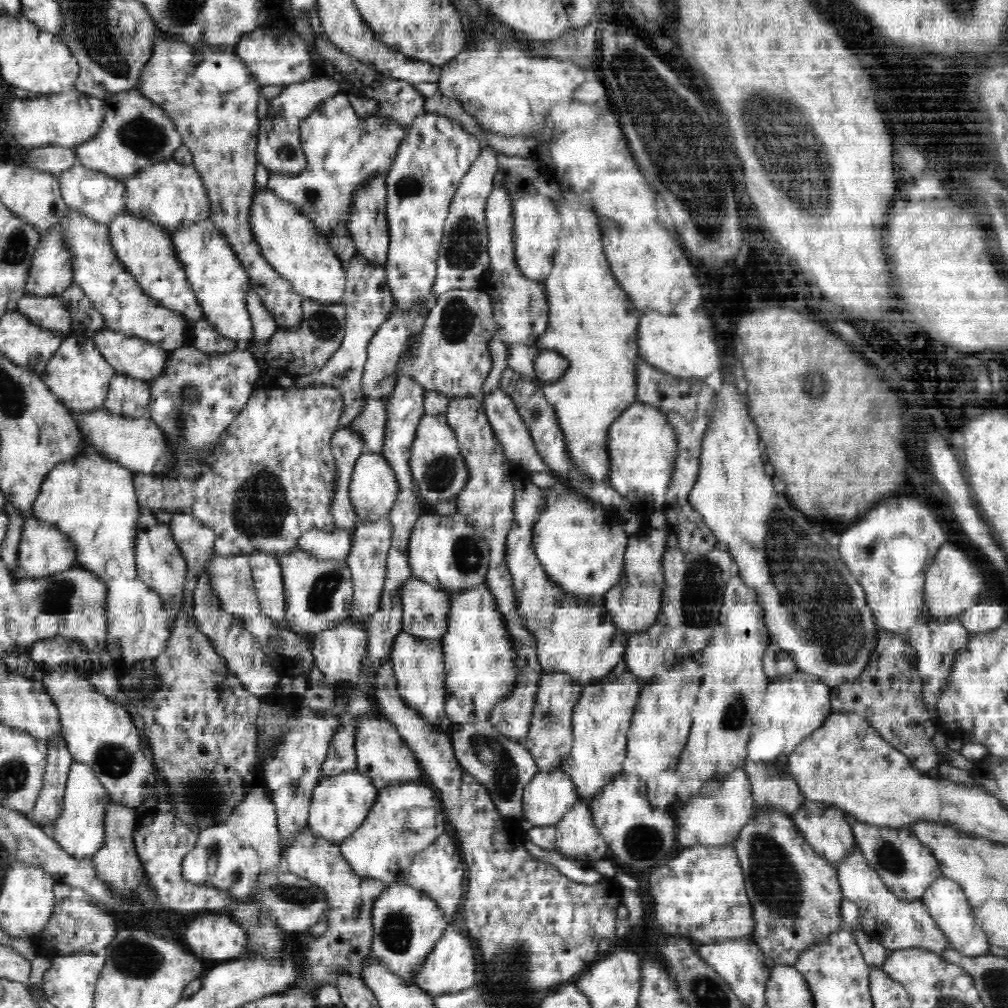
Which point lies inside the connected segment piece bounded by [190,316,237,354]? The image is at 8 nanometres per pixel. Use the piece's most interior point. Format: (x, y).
(204, 337)

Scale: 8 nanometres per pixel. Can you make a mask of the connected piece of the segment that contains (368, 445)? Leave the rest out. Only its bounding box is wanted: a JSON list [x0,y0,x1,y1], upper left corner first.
[346,399,387,453]

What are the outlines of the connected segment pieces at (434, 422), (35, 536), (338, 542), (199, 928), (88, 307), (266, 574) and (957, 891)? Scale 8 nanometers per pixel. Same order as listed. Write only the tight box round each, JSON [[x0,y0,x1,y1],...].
[[411,413,468,508],[17,517,76,577],[297,528,352,561],[184,914,249,960],[60,282,106,337],[248,552,289,630],[920,876,990,955]]

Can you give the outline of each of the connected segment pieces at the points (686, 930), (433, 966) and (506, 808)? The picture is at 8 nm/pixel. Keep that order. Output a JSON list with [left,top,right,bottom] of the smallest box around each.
[[648,844,755,945],[412,924,478,997],[450,720,538,824]]

